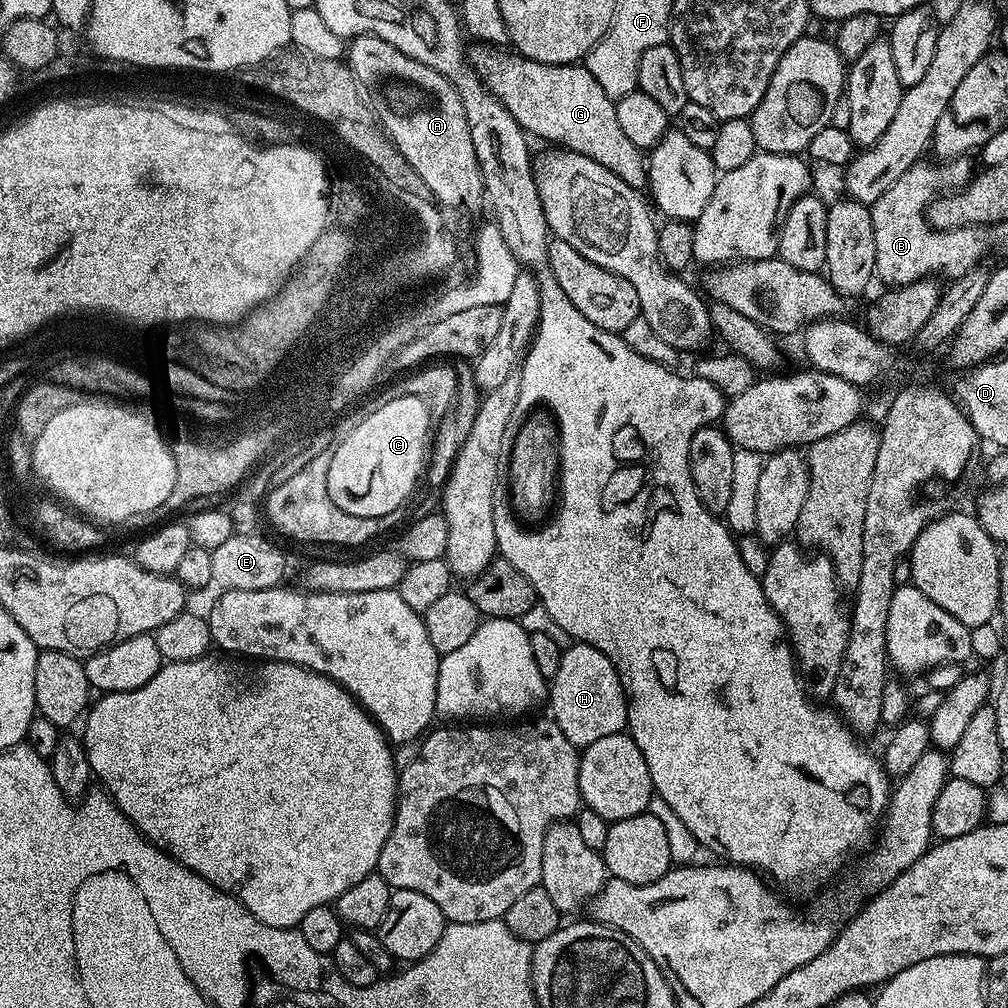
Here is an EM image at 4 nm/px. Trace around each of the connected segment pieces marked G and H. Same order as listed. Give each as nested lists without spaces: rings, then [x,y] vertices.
[[[476,46],[476,49],[471,49],[470,63],[480,76],[480,81],[497,96],[502,106],[506,106],[506,110],[510,110],[510,114],[514,114],[514,122],[518,122],[518,126],[522,126],[529,137],[537,136],[540,140],[549,140],[552,143],[549,145],[577,152],[598,162],[598,166],[606,166],[606,170],[622,178],[626,186],[640,190],[647,185],[648,166],[645,153],[636,148],[630,138],[626,138],[622,125],[618,123],[616,100],[608,96],[602,86],[598,86],[594,74],[590,74],[590,70],[583,63],[543,64],[496,46]]]
[[[574,642],[564,650],[562,662],[558,662],[558,674],[550,682],[547,703],[552,704],[550,716],[558,730],[578,750],[589,748],[598,738],[624,732],[628,726],[628,699],[624,697],[620,676],[610,658],[589,644]]]

